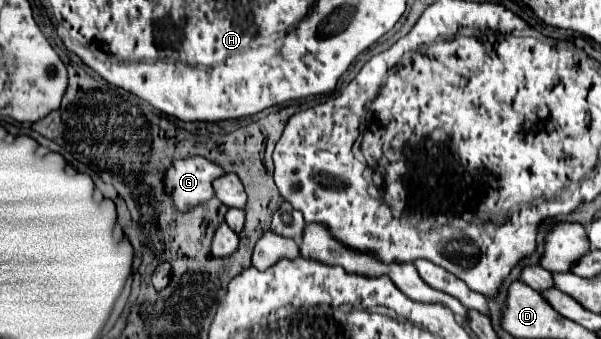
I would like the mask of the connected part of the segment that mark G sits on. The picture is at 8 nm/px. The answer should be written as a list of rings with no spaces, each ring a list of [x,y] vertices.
[[[204,156],[174,160],[168,170],[168,194],[174,202],[174,208],[188,212],[190,208],[196,208],[214,198],[212,182],[222,174],[222,166]]]

